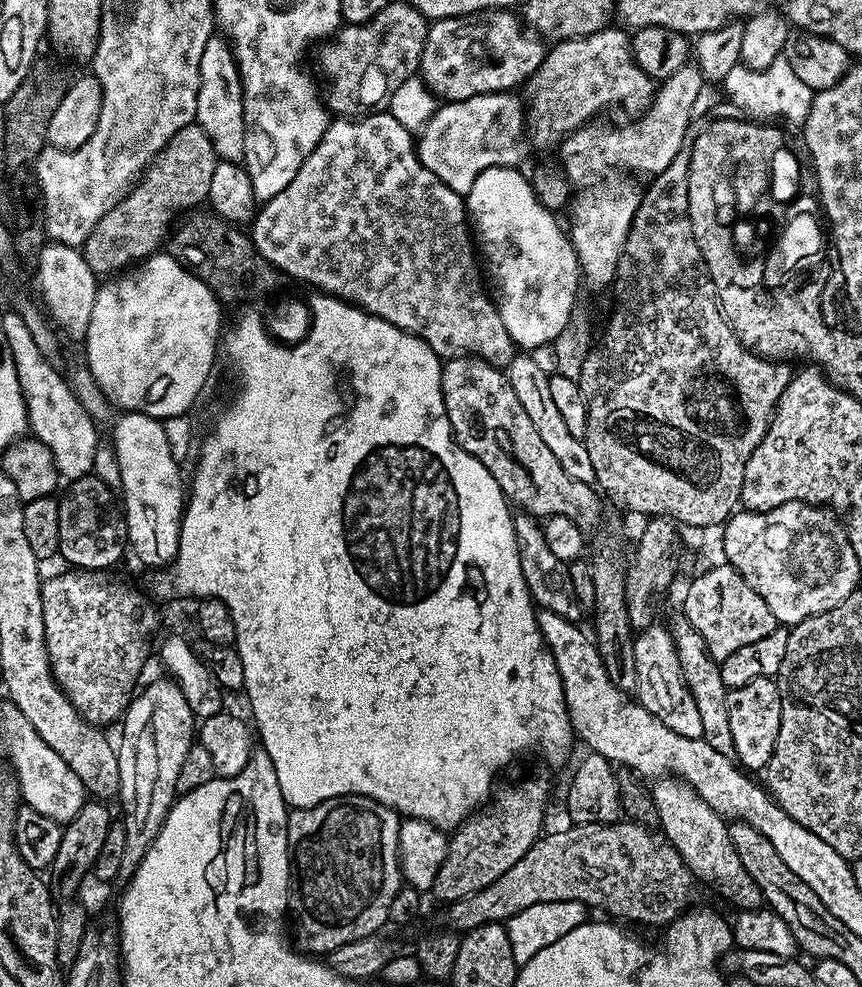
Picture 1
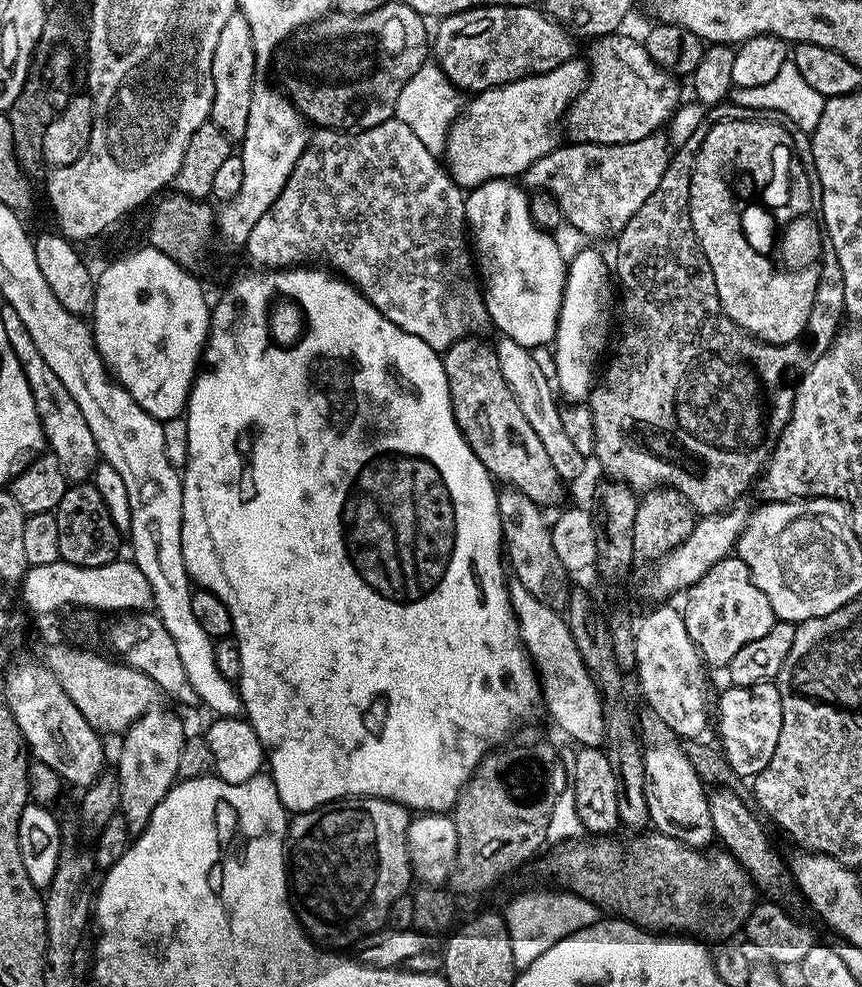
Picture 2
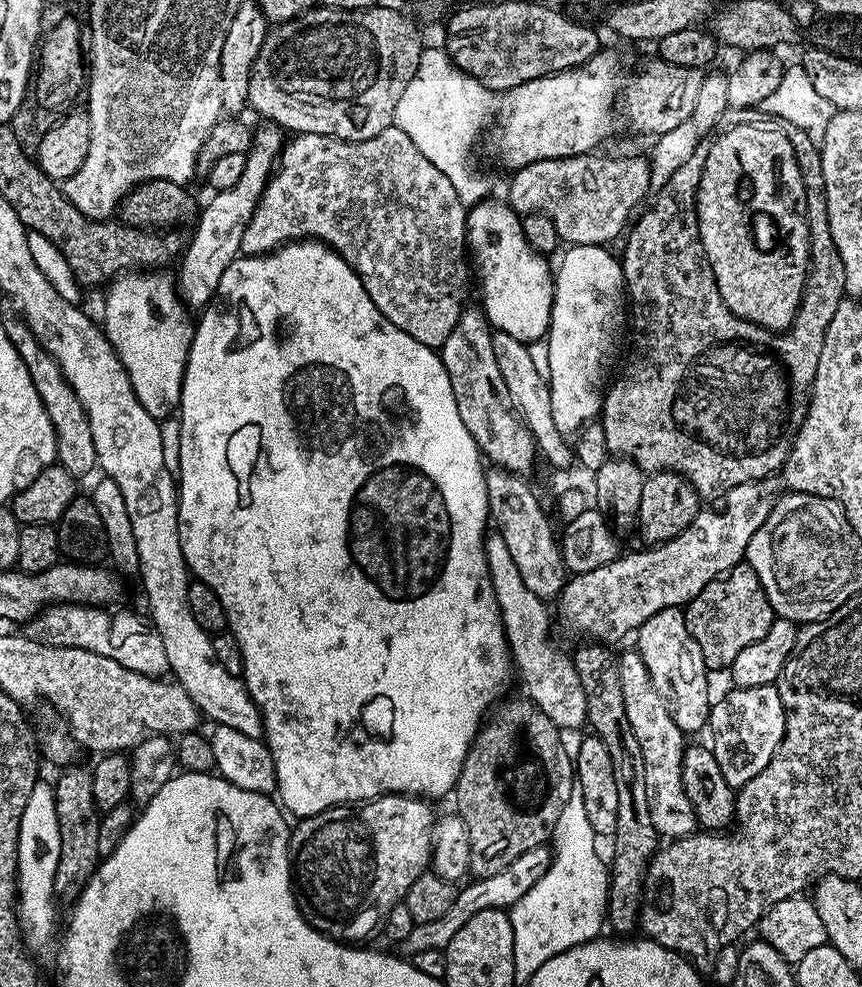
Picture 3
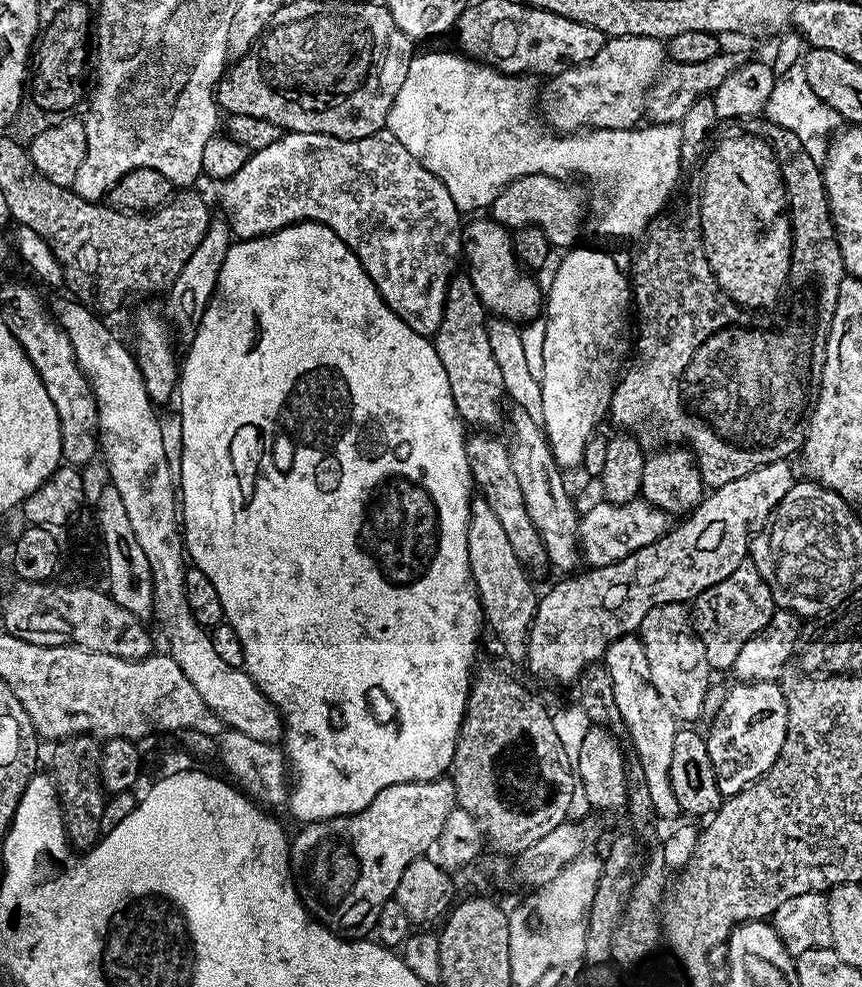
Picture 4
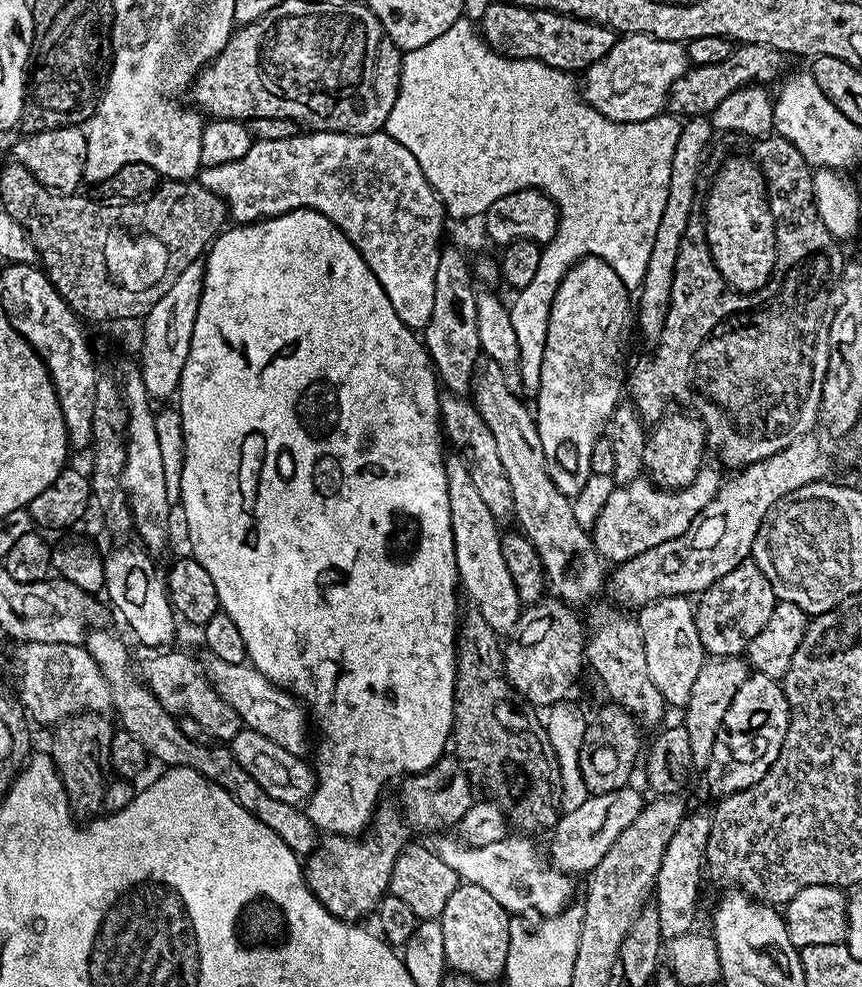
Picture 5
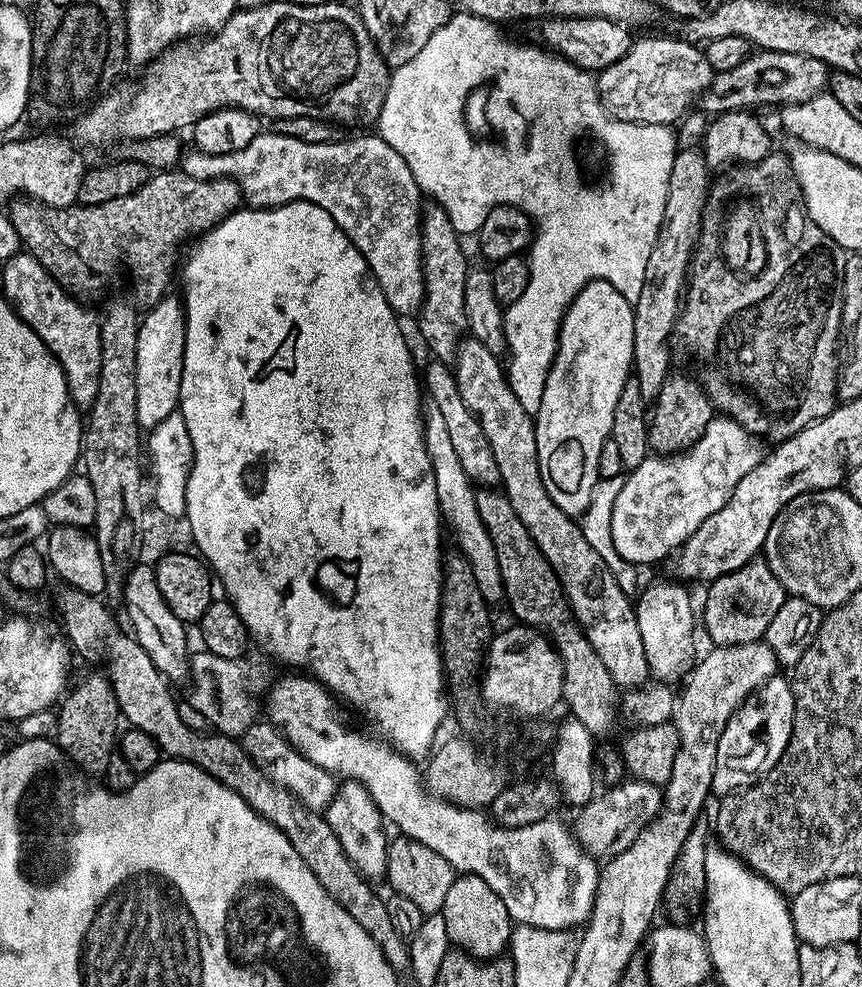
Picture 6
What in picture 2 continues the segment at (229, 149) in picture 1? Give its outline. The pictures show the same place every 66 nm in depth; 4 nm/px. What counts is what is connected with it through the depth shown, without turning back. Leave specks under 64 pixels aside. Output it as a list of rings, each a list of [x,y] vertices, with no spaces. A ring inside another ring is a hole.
[[[239,14],[232,16],[230,22],[222,26],[222,34],[218,34],[218,46],[214,46],[212,62],[214,100],[210,123],[218,130],[222,130],[233,142],[243,141],[246,134],[246,118],[250,114],[250,98],[254,83],[252,74],[256,74],[257,70],[250,26],[244,16]]]

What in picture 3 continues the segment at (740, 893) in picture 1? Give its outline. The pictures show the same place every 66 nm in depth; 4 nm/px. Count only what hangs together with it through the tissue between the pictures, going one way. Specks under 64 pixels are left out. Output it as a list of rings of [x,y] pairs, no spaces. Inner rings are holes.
[[[639,651],[620,652],[618,673],[622,682],[622,702],[626,702],[626,718],[642,754],[642,766],[646,774],[646,802],[650,805],[650,822],[664,838],[690,836],[697,831],[698,821],[690,798],[684,793],[684,749],[686,734],[674,722],[668,702],[654,686],[646,662],[642,662]]]

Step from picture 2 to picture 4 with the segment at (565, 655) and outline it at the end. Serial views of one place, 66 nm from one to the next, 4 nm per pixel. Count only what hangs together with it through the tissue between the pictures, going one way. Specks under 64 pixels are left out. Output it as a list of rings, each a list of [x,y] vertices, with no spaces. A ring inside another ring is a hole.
[[[483,498],[473,499],[470,504],[466,550],[470,574],[487,627],[490,632],[492,628],[497,642],[508,651],[510,659],[523,661],[528,646],[528,628],[536,613],[538,596],[537,593],[532,593],[529,573],[518,562],[518,554],[514,554],[511,549],[498,517]]]

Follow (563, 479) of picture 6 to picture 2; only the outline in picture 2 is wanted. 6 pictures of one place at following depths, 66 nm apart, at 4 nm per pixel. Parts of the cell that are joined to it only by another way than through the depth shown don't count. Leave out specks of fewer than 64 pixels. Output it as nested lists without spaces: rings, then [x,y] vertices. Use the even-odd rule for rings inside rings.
[[[584,248],[573,260],[567,261],[568,273],[566,286],[562,294],[562,306],[558,310],[558,326],[554,341],[554,355],[556,357],[555,387],[559,395],[565,396],[568,402],[584,402],[589,399],[598,376],[598,365],[601,363],[600,355],[608,344],[608,335],[613,335],[614,320],[612,324],[612,292],[614,296],[614,280],[610,275],[610,264],[603,260],[592,248]]]

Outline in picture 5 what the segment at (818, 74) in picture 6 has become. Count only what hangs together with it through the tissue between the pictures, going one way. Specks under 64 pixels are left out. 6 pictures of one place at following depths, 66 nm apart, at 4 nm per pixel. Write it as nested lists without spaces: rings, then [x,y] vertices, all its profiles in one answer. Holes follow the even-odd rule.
[[[740,44],[733,47],[731,54],[722,58],[722,62],[689,67],[684,76],[678,78],[678,82],[674,82],[672,92],[668,96],[667,107],[680,118],[708,116],[718,106],[718,102],[730,98],[734,90],[745,86],[768,86],[771,85],[771,80],[779,81],[780,67],[783,66],[784,60],[785,53],[778,51],[777,48],[761,44]]]

